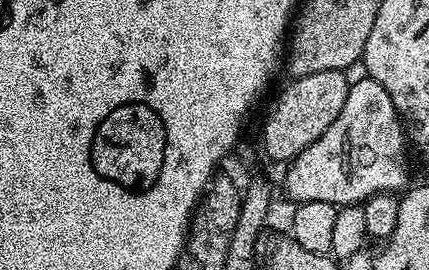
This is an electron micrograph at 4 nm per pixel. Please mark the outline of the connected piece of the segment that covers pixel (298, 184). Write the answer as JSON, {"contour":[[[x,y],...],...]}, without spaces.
{"contour":[[[360,76],[347,87],[347,99],[341,116],[337,116],[327,131],[286,167],[287,179],[283,186],[295,204],[313,200],[328,202],[340,208],[362,204],[374,194],[403,192],[408,189],[407,150],[409,154],[409,139],[393,100],[389,100],[389,92],[385,92],[377,80]]]}

